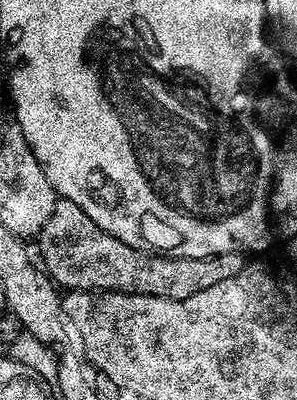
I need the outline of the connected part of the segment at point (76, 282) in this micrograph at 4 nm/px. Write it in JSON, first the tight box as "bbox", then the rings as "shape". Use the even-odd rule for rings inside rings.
{"bbox":[37,200,245,299],"shape":[[[56,200],[49,223],[40,231],[37,244],[43,256],[42,268],[56,286],[67,291],[102,291],[104,293],[136,293],[161,299],[189,299],[197,291],[206,291],[224,279],[233,279],[245,264],[244,254],[226,253],[212,257],[172,257],[146,253],[143,249],[121,243],[109,231],[101,231],[81,207],[72,201]]]}

